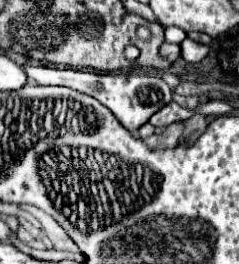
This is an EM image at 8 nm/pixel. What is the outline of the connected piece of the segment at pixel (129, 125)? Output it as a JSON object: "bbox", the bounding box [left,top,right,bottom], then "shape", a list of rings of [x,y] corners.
{"bbox":[25,66,171,132],"shape":[[[25,66],[29,80],[37,84],[49,86],[67,86],[79,92],[85,92],[97,98],[103,106],[107,106],[115,118],[129,130],[135,132],[143,126],[155,112],[159,112],[165,104],[171,102],[171,90],[163,78],[157,76],[117,76],[117,74],[99,74],[99,72],[79,72],[79,70],[59,70],[59,68],[43,68],[43,66]]]}

